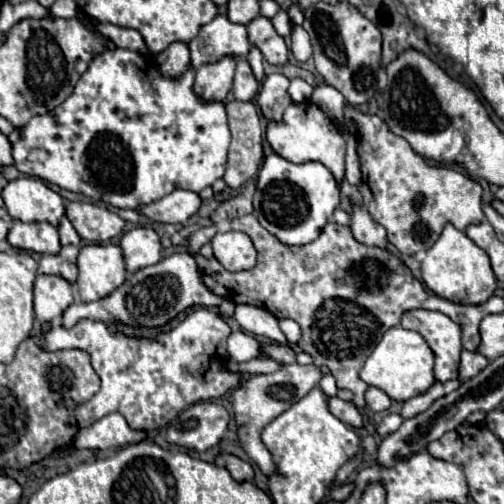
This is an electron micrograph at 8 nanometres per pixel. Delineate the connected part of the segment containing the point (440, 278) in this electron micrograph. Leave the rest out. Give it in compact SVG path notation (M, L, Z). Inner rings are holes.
M447 224L439 240L425 252L421 274L431 292L457 304L483 304L497 288L497 278L489 264L487 252L473 244L473 240L469 240L469 236L465 236L465 232L457 230L453 224Z

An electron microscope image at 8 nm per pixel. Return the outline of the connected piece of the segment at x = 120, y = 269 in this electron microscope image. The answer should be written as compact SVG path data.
M85 244L77 260L77 290L83 302L99 300L119 288L127 278L123 252L117 244Z

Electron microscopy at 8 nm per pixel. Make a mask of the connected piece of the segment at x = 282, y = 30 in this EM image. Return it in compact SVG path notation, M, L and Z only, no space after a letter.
M279 10L279 14L275 18L271 18L271 22L273 22L275 30L279 32L279 36L283 36L283 38L289 38L291 36L293 24L291 24L291 20L289 20L289 16L287 16L285 10Z

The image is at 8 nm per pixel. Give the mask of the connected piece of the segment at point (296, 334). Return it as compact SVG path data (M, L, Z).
M277 318L277 322L279 322L279 328L283 330L283 334L287 336L289 344L297 344L299 338L301 338L299 324L295 320L291 320L291 318Z

